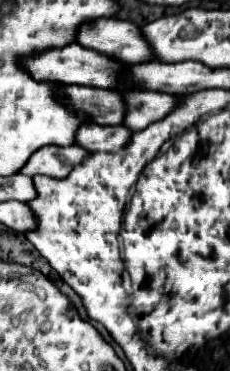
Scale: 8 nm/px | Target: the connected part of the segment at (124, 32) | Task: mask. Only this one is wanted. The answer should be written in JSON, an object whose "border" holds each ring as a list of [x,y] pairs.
{"border":[[[99,18],[83,22],[77,30],[77,44],[103,52],[121,62],[149,62],[151,50],[141,36],[141,30],[127,20]]]}

